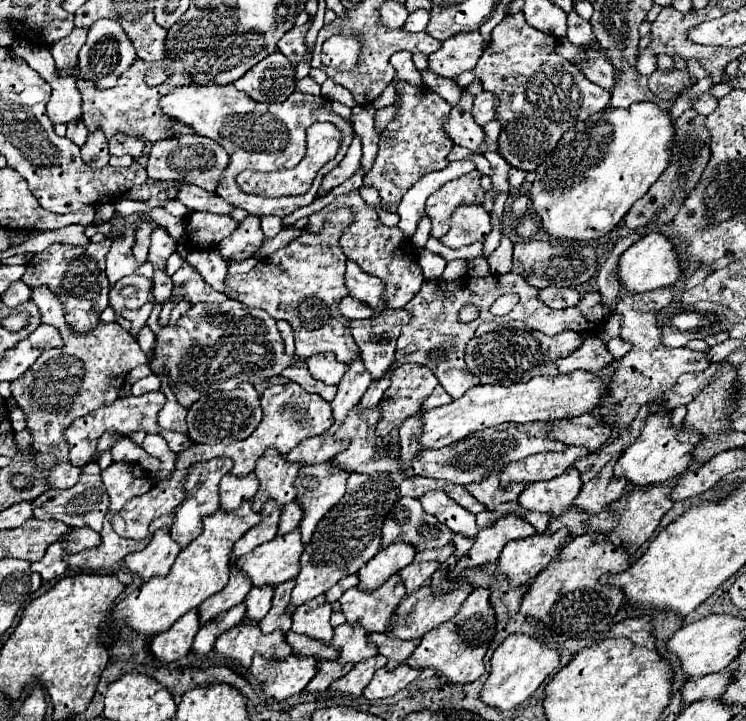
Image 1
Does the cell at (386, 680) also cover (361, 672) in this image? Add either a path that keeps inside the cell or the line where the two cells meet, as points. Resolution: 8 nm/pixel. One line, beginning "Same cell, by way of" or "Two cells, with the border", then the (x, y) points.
Two cells, with the border (362, 698), (364, 687), (366, 687), (366, 685), (370, 683), (372, 677), (374, 677), (374, 673), (376, 673), (378, 669), (385, 668)

